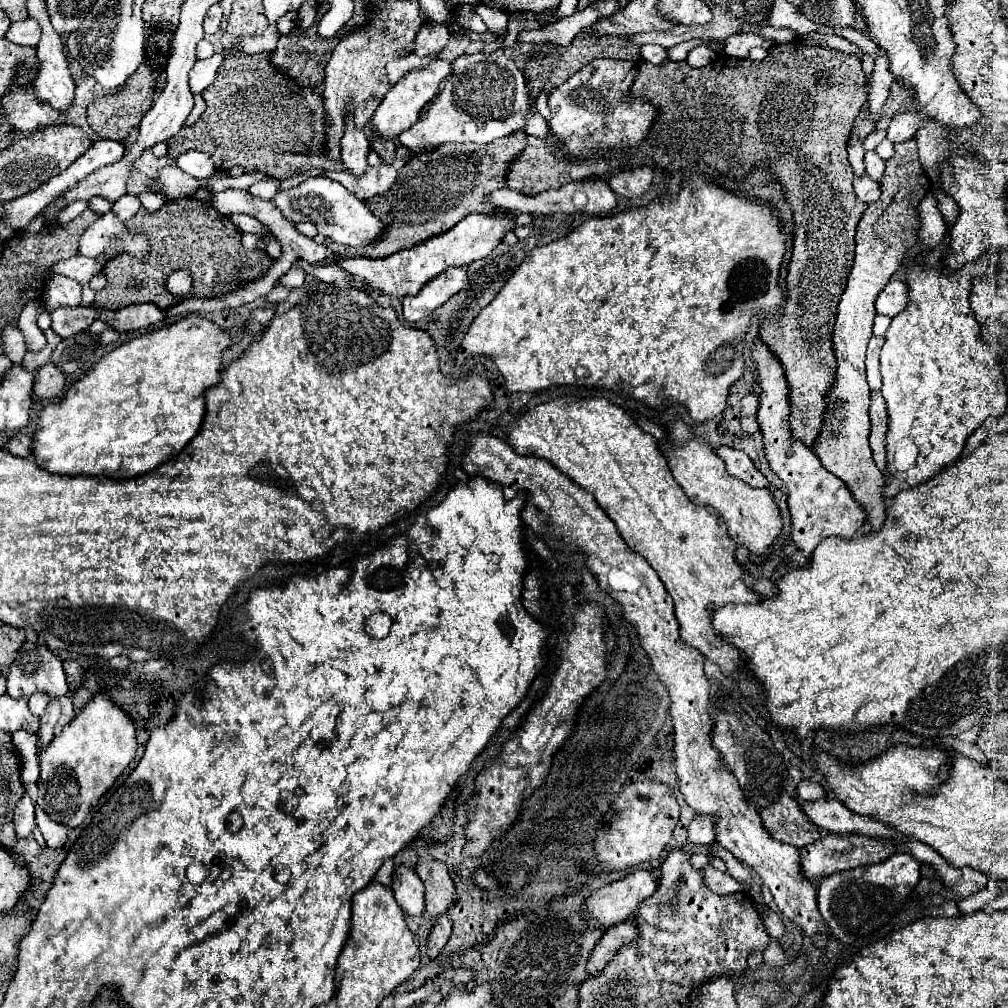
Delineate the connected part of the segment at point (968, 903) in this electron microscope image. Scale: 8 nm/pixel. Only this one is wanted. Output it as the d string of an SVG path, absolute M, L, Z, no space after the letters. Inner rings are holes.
M990 881L986 887L982 887L980 891L976 891L974 895L962 899L962 901L958 903L958 907L960 907L960 911L962 911L964 915L970 915L970 913L982 909L984 905L988 905L988 903L990 903L998 893L1000 893L998 883L996 883L996 881Z

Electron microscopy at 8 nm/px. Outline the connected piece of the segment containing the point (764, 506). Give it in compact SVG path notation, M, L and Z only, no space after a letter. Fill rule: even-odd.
M682 421L672 423L666 433L668 439L672 441L672 449L666 453L670 471L674 479L682 485L688 499L694 505L714 507L726 521L730 537L740 547L746 547L750 553L762 555L782 533L782 525L784 525L772 491L766 487L764 489L750 487L748 483L728 475L724 461L720 461L720 457L704 443L702 437L694 437L692 429Z

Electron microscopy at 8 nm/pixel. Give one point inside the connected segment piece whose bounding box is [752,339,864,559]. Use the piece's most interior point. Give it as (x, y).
(820, 507)

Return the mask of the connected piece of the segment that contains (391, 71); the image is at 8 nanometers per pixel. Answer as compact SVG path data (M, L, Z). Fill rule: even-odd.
M414 53L406 55L406 57L400 57L400 59L394 59L386 65L386 71L388 71L388 79L390 79L390 85L396 85L406 73L414 71L414 69L424 69L428 67L432 61L436 61L438 55L428 55L428 57L418 57Z

